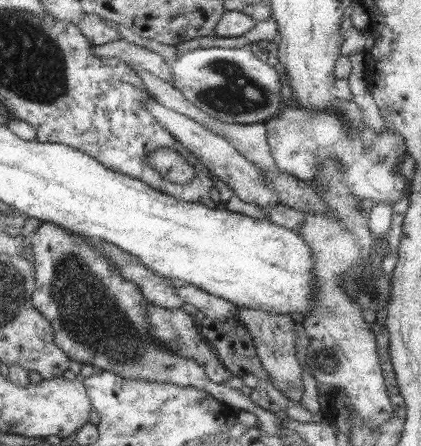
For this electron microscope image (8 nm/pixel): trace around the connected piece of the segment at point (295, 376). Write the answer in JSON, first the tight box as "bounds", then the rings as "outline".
{"bounds":[236,307,304,404],"outline":[[[246,307],[236,309],[238,321],[245,325],[252,336],[253,347],[261,361],[262,370],[270,378],[268,383],[272,384],[292,404],[300,404],[304,387],[302,387],[302,379],[300,379],[300,365],[294,359],[294,333],[292,333],[291,317],[282,317],[280,314],[275,315]]]}

